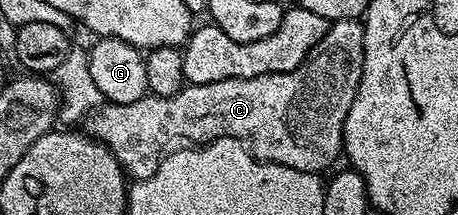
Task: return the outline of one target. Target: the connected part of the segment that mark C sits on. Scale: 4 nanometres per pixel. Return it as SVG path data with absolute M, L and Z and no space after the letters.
M358 19L339 20L330 25L329 31L323 36L323 40L319 40L319 44L315 44L315 48L311 48L309 55L303 60L303 64L299 68L295 68L291 72L283 72L282 74L264 74L263 76L255 76L254 78L232 78L231 80L219 80L211 84L199 84L198 86L184 85L181 91L170 98L160 98L154 94L146 93L144 98L135 100L131 104L115 104L114 102L102 104L88 115L83 122L84 133L90 138L104 144L108 150L113 153L115 160L122 168L122 171L130 179L140 180L150 178L156 170L161 166L161 160L166 153L167 148L192 148L195 146L203 146L206 142L214 142L220 138L240 138L242 142L248 144L252 151L253 157L259 162L274 162L280 166L287 168L295 168L299 172L307 172L308 174L320 175L321 170L325 170L338 157L343 154L343 139L345 136L345 117L351 108L351 104L355 100L355 94L359 88L359 80L363 72L363 60L365 59L365 49L363 48L363 36L365 35L364 25Z

